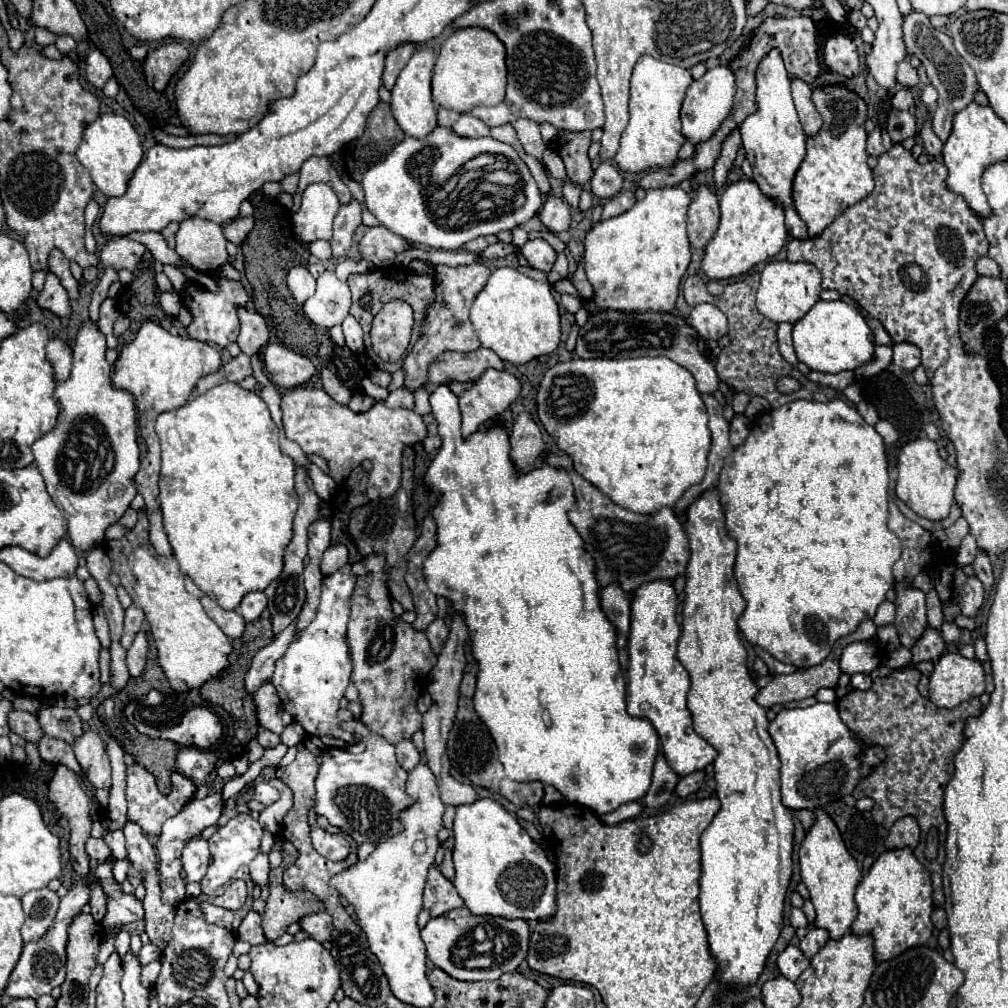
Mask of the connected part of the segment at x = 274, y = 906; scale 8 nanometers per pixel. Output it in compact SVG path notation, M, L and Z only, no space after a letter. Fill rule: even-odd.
M282 867L270 871L270 897L262 915L262 929L268 941L286 933L288 925L300 921L306 915L324 911L324 903L306 891L286 891L282 885Z

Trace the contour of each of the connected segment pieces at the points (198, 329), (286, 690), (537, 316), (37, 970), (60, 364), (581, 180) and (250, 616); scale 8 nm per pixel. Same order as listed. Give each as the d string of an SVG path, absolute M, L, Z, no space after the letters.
M218 279L216 285L218 285L218 291L208 291L206 287L198 285L196 281L190 281L184 287L184 291L180 293L184 307L192 315L192 323L186 327L186 333L188 333L190 339L198 339L198 341L212 343L212 345L218 345L218 347L228 347L230 343L236 341L238 331L240 331L238 309L246 307L246 303L250 301L250 295L240 281Z
M344 565L322 579L322 595L314 621L306 627L298 641L290 643L284 657L276 661L276 671L272 675L272 683L282 697L284 709L292 713L296 723L300 723L308 735L330 735L346 743L356 743L356 737L342 729L336 711L340 709L340 699L346 695L346 687L352 681L346 623L350 617L350 595L354 591L354 583L350 565Z
M558 253L556 267L546 281L534 281L512 267L496 269L484 289L476 295L470 309L470 321L482 347L492 349L502 361L512 365L524 365L536 357L556 351L560 343L560 313L552 295L552 285L566 275L568 259L564 253Z
M76 885L68 891L68 895L60 901L60 909L56 913L56 919L52 921L48 933L44 937L40 937L38 941L30 941L24 943L20 961L16 963L10 981L6 985L6 995L18 999L18 997L30 997L30 999L38 999L40 995L50 995L52 991L52 981L54 987L60 987L64 983L64 975L66 975L66 943L68 943L68 927L72 925L72 919L80 913L80 909L88 903L90 899L90 891L88 885Z
M50 339L46 345L46 357L50 359L54 371L56 371L56 381L64 381L70 375L72 369L72 349L60 339Z
M558 129L556 153L564 161L570 181L576 185L586 185L594 175L592 161L588 157L590 143L592 143L592 131Z
M254 591L254 593L248 593L244 599L242 599L242 603L240 603L240 607L236 609L246 621L256 621L260 615L262 615L262 611L266 609L266 595L262 593L262 591Z

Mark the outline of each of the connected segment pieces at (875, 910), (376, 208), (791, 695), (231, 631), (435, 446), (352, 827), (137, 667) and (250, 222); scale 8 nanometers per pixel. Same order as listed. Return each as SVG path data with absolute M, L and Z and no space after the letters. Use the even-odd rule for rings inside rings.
M908 847L886 851L864 875L856 889L858 917L852 923L854 935L874 937L876 961L890 961L912 947L922 947L932 935L932 881L930 873L918 863Z
M436 127L434 133L430 133L424 139L412 139L406 137L400 145L396 145L396 149L380 163L372 165L364 179L362 179L362 187L364 187L364 205L366 209L376 215L376 219L390 229L392 233L404 237L406 241L414 243L414 245L424 245L424 247L432 247L432 249L460 249L464 247L464 243L480 237L480 235L496 235L500 231L510 231L526 221L530 221L536 211L542 207L542 195L536 187L534 177L530 175L528 167L524 165L524 161L520 161L518 153L502 143L496 141L492 137L480 137L480 139L460 139L458 135L454 135L450 129L446 127ZM482 153L492 153L492 155L502 155L508 157L520 171L522 177L522 197L524 201L516 199L482 199L482 211L464 211L464 205L450 205L444 207L436 201L432 201L432 191L442 187L446 183L448 177L456 175L458 169L482 155Z
M828 655L824 663L810 667L806 671L796 671L790 675L776 675L760 693L756 695L756 701L770 709L778 703L790 703L790 701L802 701L808 697L814 697L820 687L836 687L840 677L840 665L834 655Z
M202 595L200 601L202 601L202 607L204 607L204 611L208 613L208 617L210 617L228 637L236 639L236 637L240 637L240 635L244 633L246 621L244 621L236 611L226 611L226 609L222 609L210 595Z
M432 413L424 415L422 419L424 419L426 427L428 427L428 437L424 439L424 449L426 449L428 453L434 453L434 451L438 451L438 449L442 447L442 439L440 439L440 435L438 435L438 423L436 423L436 419L434 419Z
M348 721L344 723L344 729L362 737L362 741L366 743L364 753L352 755L344 749L328 747L318 737L310 737L304 743L304 747L308 747L320 763L320 771L316 777L316 815L324 815L330 825L340 827L356 843L378 845L404 829L402 821L398 821L400 813L414 805L414 799L404 791L408 773L398 765L394 745L384 737L372 733L360 721Z
M140 631L134 639L134 643L128 649L128 669L132 677L138 677L144 671L146 665L146 653L148 653L148 641L146 641L146 633Z
M240 217L240 219L224 225L224 237L228 241L240 245L252 229L254 229L254 217Z

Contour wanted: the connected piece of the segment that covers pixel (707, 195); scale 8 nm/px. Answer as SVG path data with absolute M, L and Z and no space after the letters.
M706 185L696 189L696 197L688 211L688 239L696 249L704 249L718 229L720 207L718 197Z

